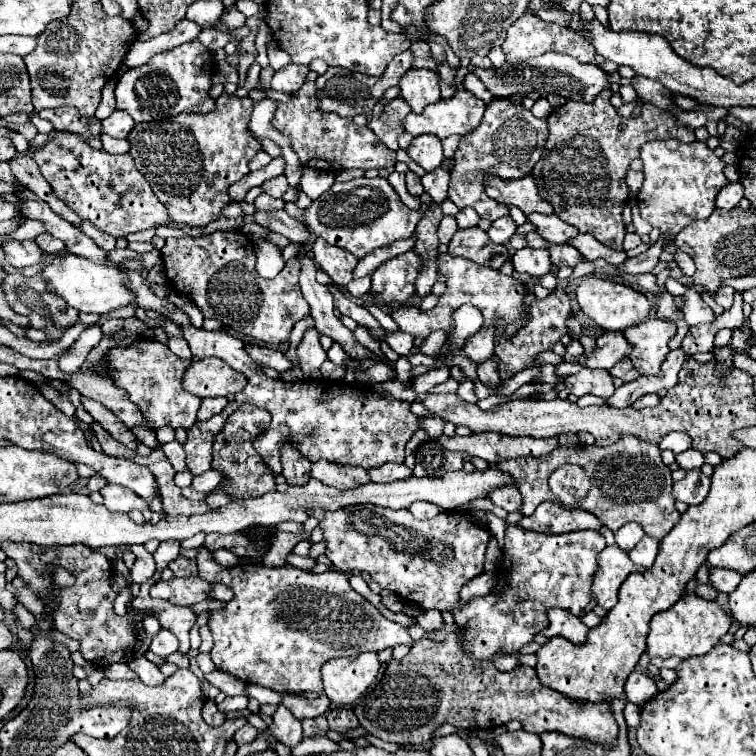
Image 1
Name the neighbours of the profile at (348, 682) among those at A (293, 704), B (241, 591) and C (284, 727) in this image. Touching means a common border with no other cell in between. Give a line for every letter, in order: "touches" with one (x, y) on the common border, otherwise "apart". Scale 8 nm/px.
A: touches (327, 697)
B: touches (336, 657)
C: apart

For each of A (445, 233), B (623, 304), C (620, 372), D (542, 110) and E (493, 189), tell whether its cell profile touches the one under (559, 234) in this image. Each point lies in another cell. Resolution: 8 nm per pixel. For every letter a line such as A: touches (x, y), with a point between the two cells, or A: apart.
A: apart
B: apart
C: apart
D: apart
E: touches (540, 213)

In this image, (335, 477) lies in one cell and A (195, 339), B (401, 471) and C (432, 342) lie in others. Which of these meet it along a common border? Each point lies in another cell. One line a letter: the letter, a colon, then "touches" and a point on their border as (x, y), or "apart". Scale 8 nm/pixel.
A: touches (340, 463)
B: touches (369, 475)
C: apart

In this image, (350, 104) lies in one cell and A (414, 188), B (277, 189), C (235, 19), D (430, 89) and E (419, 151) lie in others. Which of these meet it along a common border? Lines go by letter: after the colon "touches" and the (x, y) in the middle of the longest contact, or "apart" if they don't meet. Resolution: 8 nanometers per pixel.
A: apart
B: apart
C: apart
D: touches (403, 74)
E: apart

